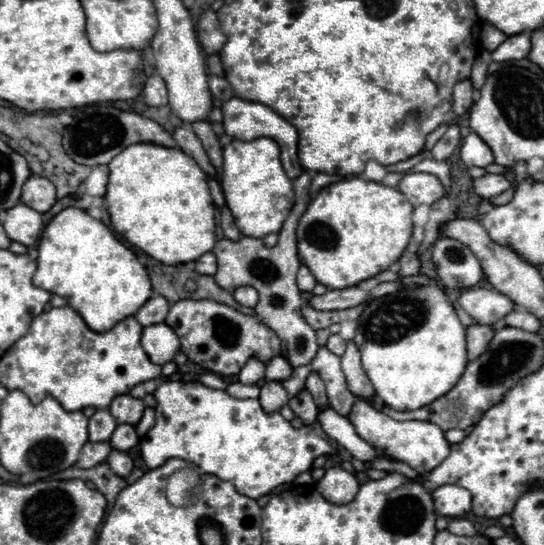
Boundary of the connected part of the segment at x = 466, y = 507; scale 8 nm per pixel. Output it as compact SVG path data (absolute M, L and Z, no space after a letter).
M454 484L440 486L438 490L432 492L432 498L434 498L434 508L440 516L458 518L470 512L472 508L472 496L462 486L454 486Z

